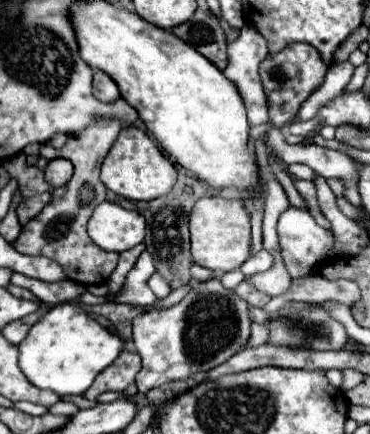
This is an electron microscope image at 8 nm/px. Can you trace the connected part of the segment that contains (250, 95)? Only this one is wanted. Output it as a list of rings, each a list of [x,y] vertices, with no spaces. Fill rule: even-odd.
[[[244,25],[242,31],[240,31],[240,37],[230,43],[228,67],[224,69],[224,75],[238,87],[238,91],[240,91],[240,95],[244,99],[250,127],[260,125],[260,123],[270,123],[270,119],[268,119],[268,101],[266,101],[266,93],[262,89],[262,81],[260,81],[260,75],[258,75],[258,65],[264,61],[266,55],[268,55],[266,39],[254,27]]]

